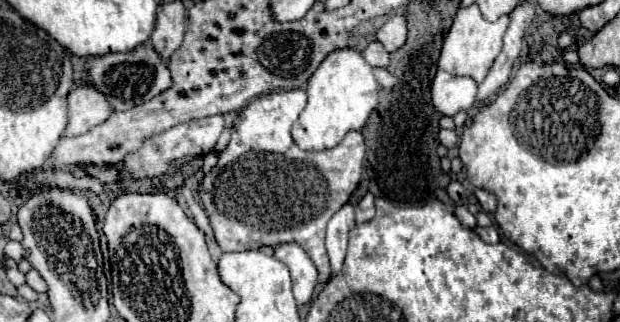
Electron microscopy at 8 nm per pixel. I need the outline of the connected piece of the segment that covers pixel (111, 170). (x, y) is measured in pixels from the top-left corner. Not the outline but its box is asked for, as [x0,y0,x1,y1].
[80,164,122,183]

